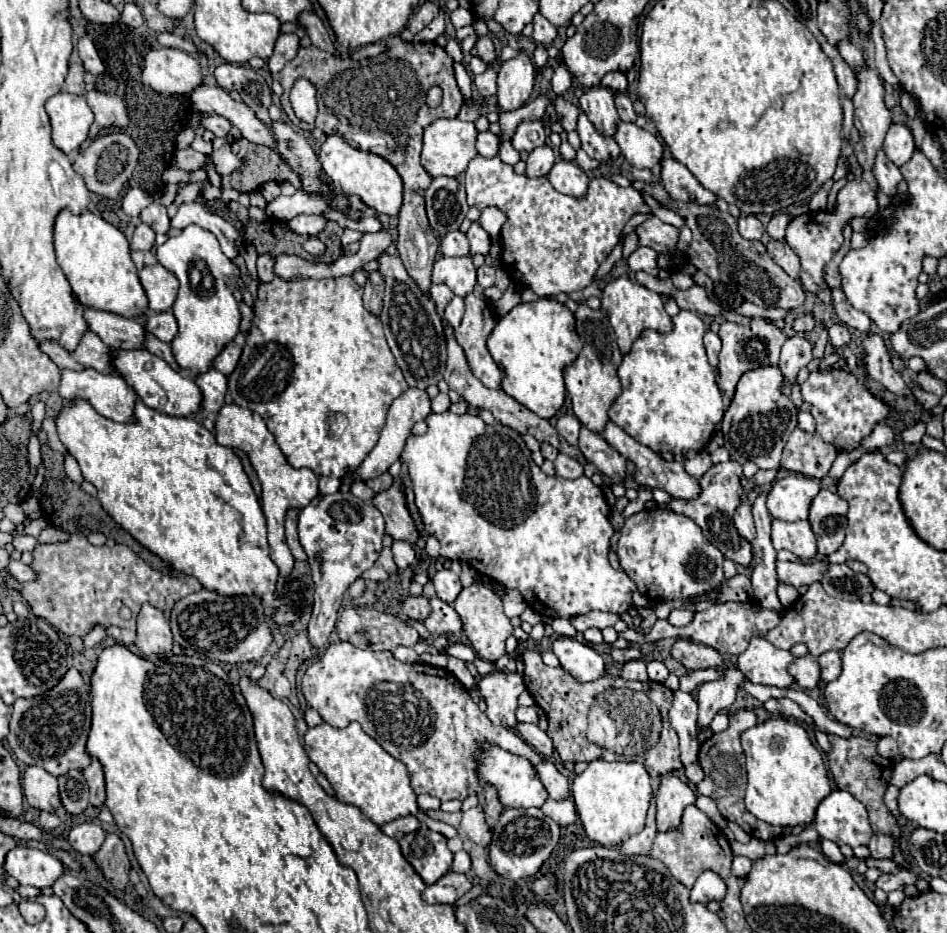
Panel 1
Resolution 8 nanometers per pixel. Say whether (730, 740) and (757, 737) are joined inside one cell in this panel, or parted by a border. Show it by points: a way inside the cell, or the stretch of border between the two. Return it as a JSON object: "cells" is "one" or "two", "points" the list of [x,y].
{"cells":"two","points":[[760,723],[756,727],[747,729],[741,735],[741,745],[746,757],[748,779],[744,802],[748,812],[757,818]]}

